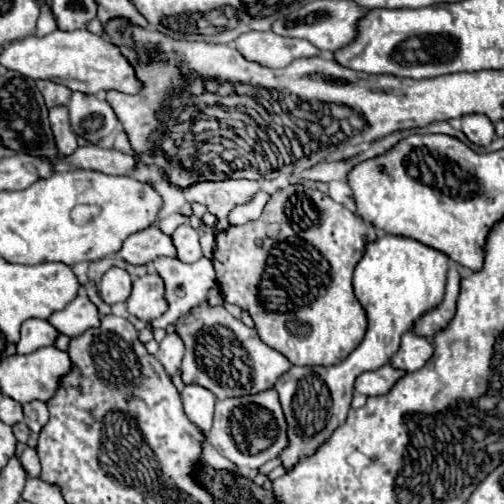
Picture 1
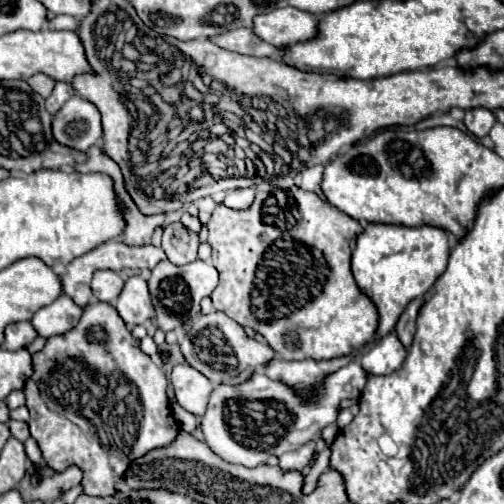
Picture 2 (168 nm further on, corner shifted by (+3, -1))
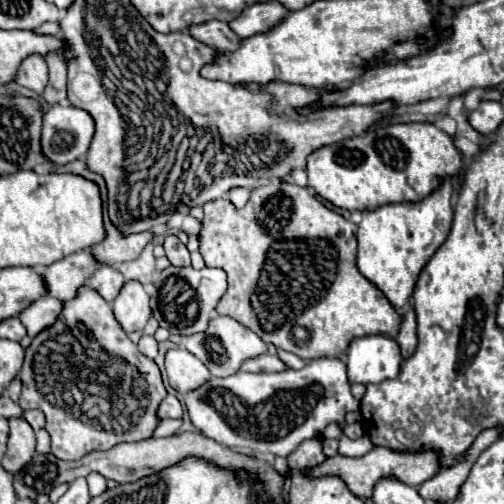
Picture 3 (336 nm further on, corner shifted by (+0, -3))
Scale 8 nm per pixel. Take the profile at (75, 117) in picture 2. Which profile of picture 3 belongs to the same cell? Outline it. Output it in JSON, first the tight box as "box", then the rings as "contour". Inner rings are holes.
{"box":[43,105,95,165],"contour":[[[53,105],[43,115],[43,155],[55,165],[65,165],[75,159],[81,159],[89,149],[93,133],[95,123],[87,111],[71,105]]]}

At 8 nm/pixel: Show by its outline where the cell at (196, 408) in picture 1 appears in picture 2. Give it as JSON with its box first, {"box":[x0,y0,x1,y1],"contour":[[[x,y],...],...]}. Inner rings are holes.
{"box":[172,363,212,417],"contour":[[[188,363],[176,365],[172,371],[172,387],[178,403],[196,417],[204,415],[208,407],[208,397],[212,393],[212,383]]]}

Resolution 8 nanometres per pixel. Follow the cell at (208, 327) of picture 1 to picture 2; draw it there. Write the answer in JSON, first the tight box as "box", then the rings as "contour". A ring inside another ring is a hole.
{"box":[180,311,276,385],"contour":[[[222,311],[198,317],[192,329],[186,333],[184,341],[180,343],[180,349],[188,365],[204,373],[204,377],[208,377],[212,383],[220,385],[240,385],[248,381],[254,371],[262,369],[264,365],[268,365],[268,361],[272,361],[272,357],[276,357],[268,343],[260,343],[248,337],[246,331]]]}

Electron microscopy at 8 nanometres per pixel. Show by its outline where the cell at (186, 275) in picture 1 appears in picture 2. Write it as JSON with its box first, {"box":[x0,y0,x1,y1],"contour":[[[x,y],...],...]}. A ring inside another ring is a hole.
{"box":[148,259,218,331],"contour":[[[168,259],[160,261],[152,269],[152,277],[148,279],[152,303],[156,309],[158,327],[162,331],[172,331],[172,329],[180,327],[186,317],[198,315],[200,313],[200,301],[204,297],[208,297],[216,285],[218,285],[218,271],[214,269],[214,265],[210,265],[202,259],[196,259],[196,261],[192,261],[188,265],[180,265],[180,267],[172,265]]]}

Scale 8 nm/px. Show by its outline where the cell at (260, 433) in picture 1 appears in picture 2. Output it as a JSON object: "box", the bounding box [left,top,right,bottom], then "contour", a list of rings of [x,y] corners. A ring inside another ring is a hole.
{"box":[202,361,368,467],"contour":[[[352,361],[350,365],[342,367],[340,371],[328,375],[324,379],[324,391],[318,391],[316,397],[312,401],[302,401],[294,395],[294,391],[290,387],[286,387],[280,381],[272,381],[268,379],[262,371],[254,373],[250,377],[250,381],[242,383],[242,385],[214,385],[214,391],[210,395],[210,403],[208,409],[202,417],[202,433],[206,439],[206,445],[224,461],[228,463],[240,463],[244,467],[256,467],[266,463],[266,459],[270,455],[280,457],[286,451],[294,451],[300,449],[302,445],[306,445],[308,441],[316,441],[320,437],[320,431],[326,425],[336,423],[336,407],[340,403],[340,399],[348,399],[348,397],[358,397],[364,389],[368,381],[368,373],[364,373],[364,369],[360,369],[358,361]]]}

